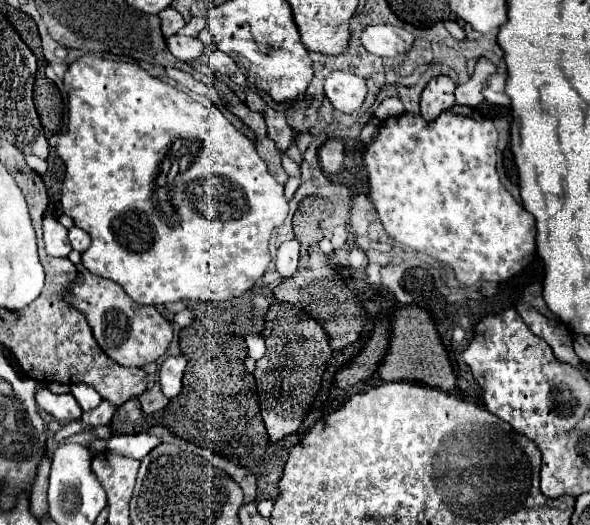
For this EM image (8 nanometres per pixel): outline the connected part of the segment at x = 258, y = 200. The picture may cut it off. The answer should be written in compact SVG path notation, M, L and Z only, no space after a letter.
M84 55L77 62L69 66L65 72L65 90L69 96L69 119L67 134L57 142L57 154L65 162L65 180L61 184L61 206L67 216L73 218L75 226L85 230L91 236L91 246L81 254L81 264L95 276L109 278L117 282L129 298L139 304L151 306L164 305L169 310L176 302L184 300L197 300L201 302L220 302L241 296L255 282L265 274L269 264L269 238L275 226L281 226L289 204L283 196L283 186L269 174L265 162L255 150L255 144L243 136L215 106L203 106L195 102L189 94L181 92L179 88L161 82L159 78L149 76L143 68L127 62L117 62L114 59L100 58L94 55Z

